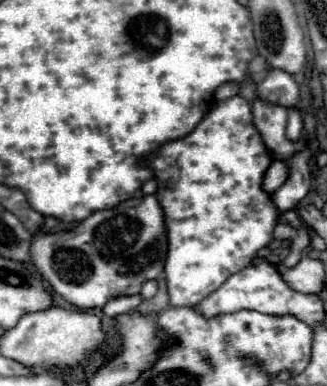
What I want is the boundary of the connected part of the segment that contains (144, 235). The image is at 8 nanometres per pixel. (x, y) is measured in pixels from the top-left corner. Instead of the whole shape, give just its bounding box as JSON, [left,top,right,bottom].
[33,195,167,309]

